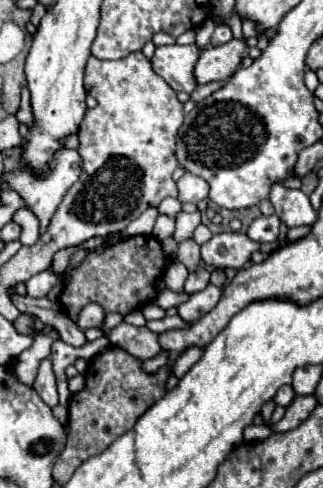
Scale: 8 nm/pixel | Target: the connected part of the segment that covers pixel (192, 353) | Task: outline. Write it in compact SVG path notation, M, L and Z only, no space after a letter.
M191 346L191 348L187 348L185 352L181 352L179 354L179 358L173 362L173 366L171 366L171 374L173 376L177 376L177 378L181 378L199 358L201 358L201 354L203 354L203 350L201 348L197 348L197 346Z

